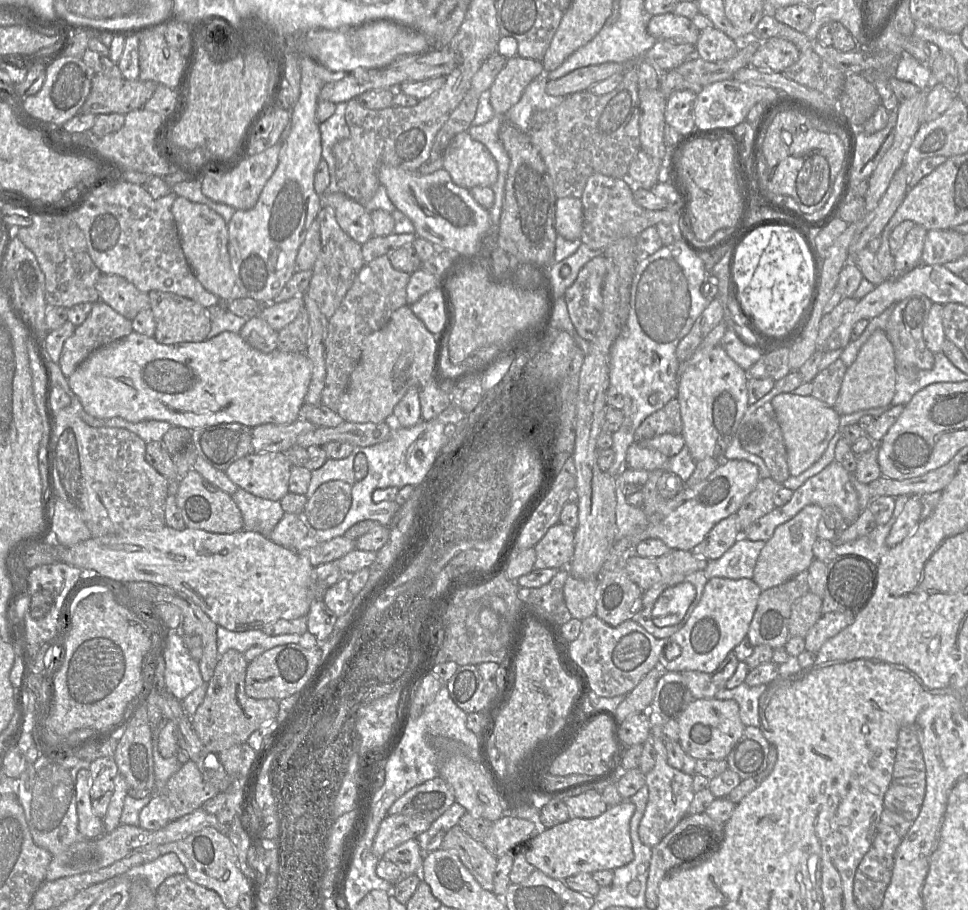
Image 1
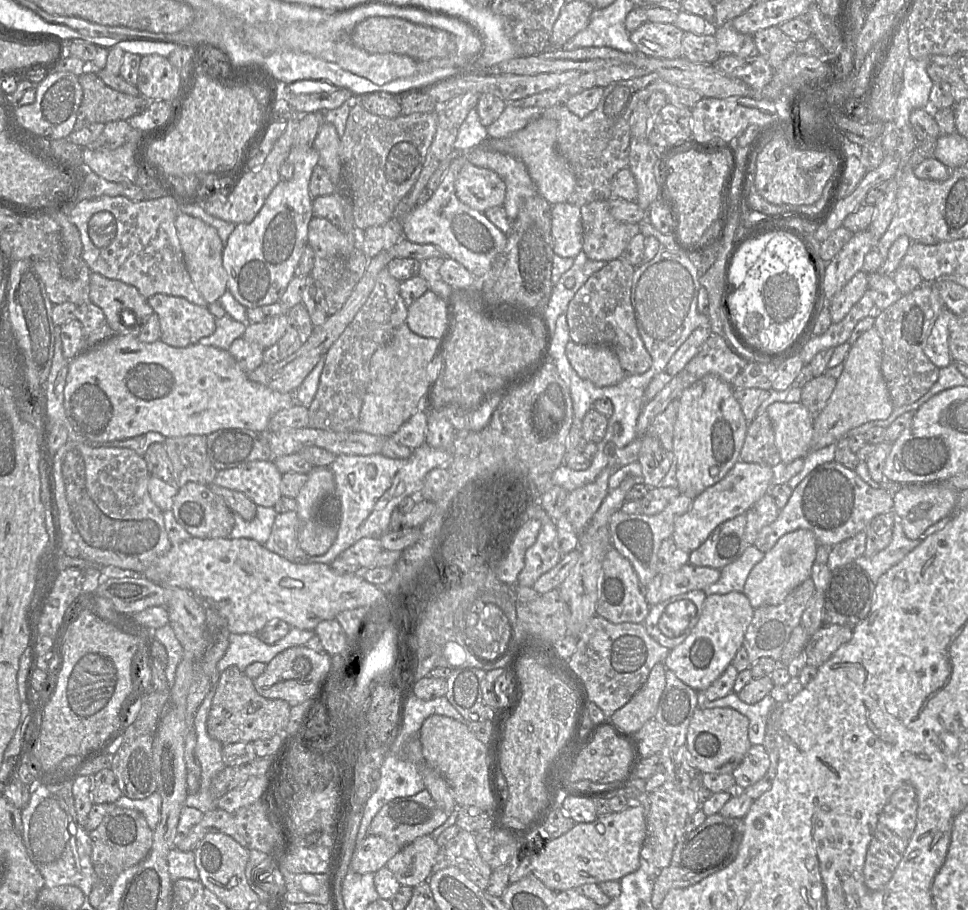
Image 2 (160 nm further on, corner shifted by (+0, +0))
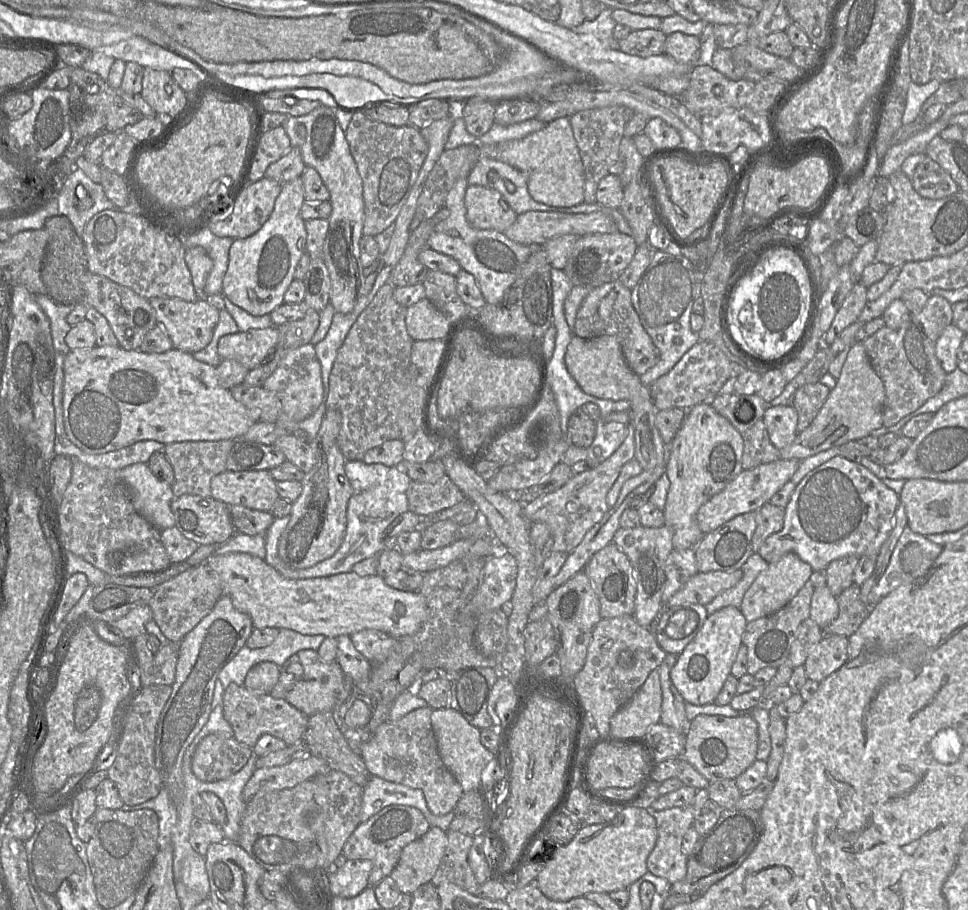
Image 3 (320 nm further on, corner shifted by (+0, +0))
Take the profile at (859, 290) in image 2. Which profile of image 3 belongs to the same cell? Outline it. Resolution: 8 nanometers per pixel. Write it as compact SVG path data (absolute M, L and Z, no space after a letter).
M856 282L837 311L830 328L825 333L823 345L832 344L838 334L858 321L862 310L868 302L866 295L867 288L861 282Z

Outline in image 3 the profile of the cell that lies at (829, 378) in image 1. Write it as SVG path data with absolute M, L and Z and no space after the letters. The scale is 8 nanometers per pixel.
M821 382L805 384L797 388L791 404L798 414L797 432L804 431L816 417L830 393Z

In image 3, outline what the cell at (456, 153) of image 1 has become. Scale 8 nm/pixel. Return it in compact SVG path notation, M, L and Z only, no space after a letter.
M468 185L464 204L466 218L476 229L503 233L515 223L518 216L503 195L490 187Z

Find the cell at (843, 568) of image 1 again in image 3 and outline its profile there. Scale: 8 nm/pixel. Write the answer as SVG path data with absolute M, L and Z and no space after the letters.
M852 584L837 597L837 602L839 614L823 628L824 635L852 636L869 614L869 607L861 599L860 587Z

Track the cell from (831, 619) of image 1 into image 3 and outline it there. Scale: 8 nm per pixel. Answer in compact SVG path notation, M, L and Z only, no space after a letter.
M825 634L809 653L805 670L809 679L816 682L841 668L849 656L849 637L845 635Z

